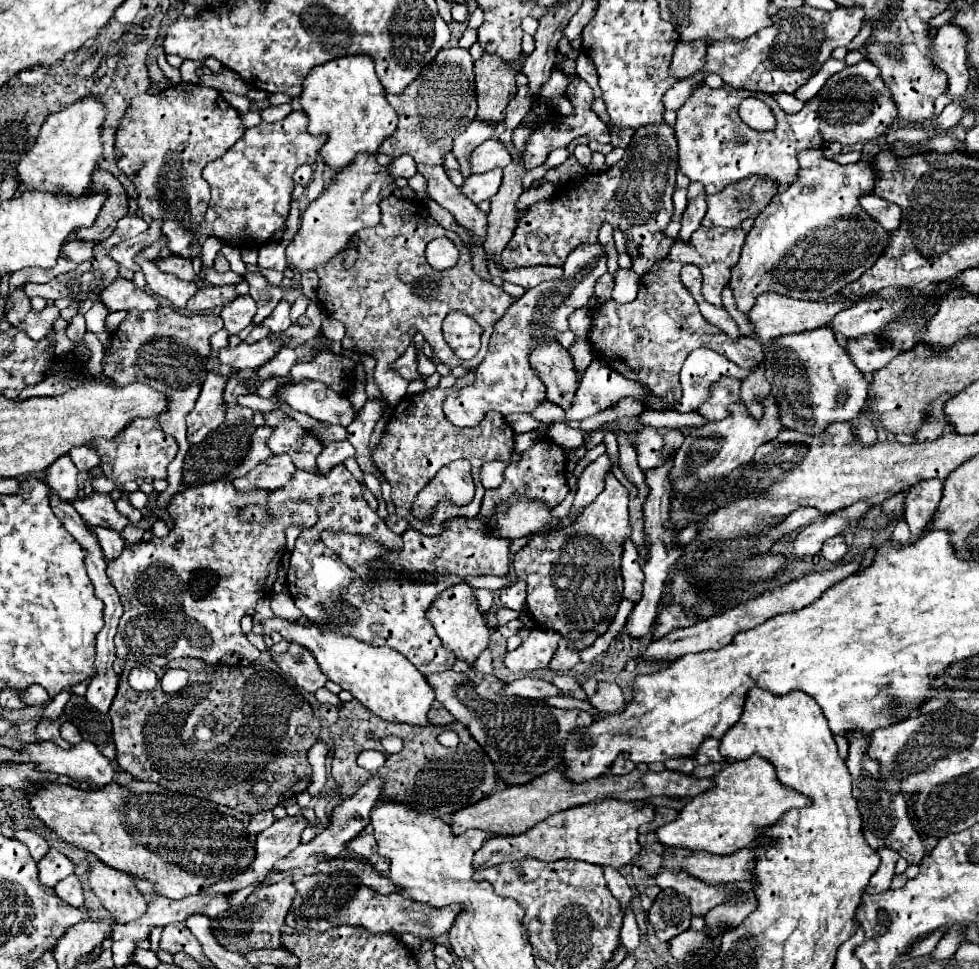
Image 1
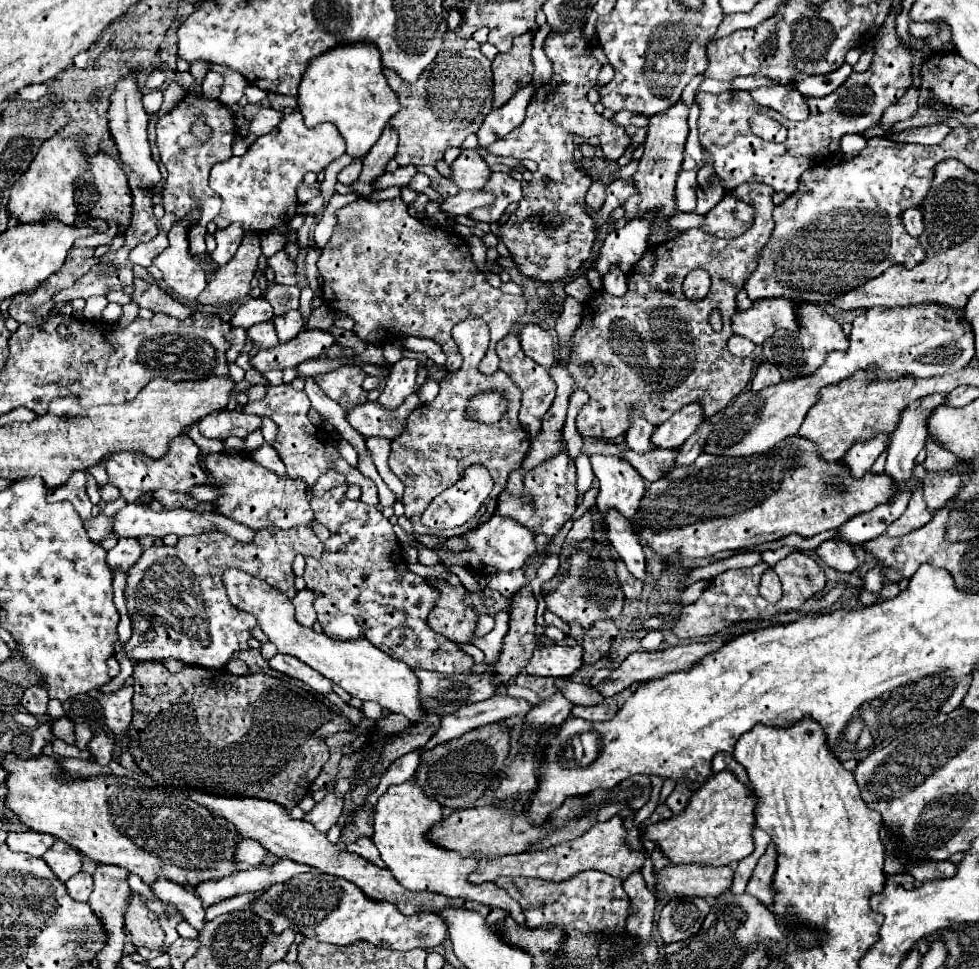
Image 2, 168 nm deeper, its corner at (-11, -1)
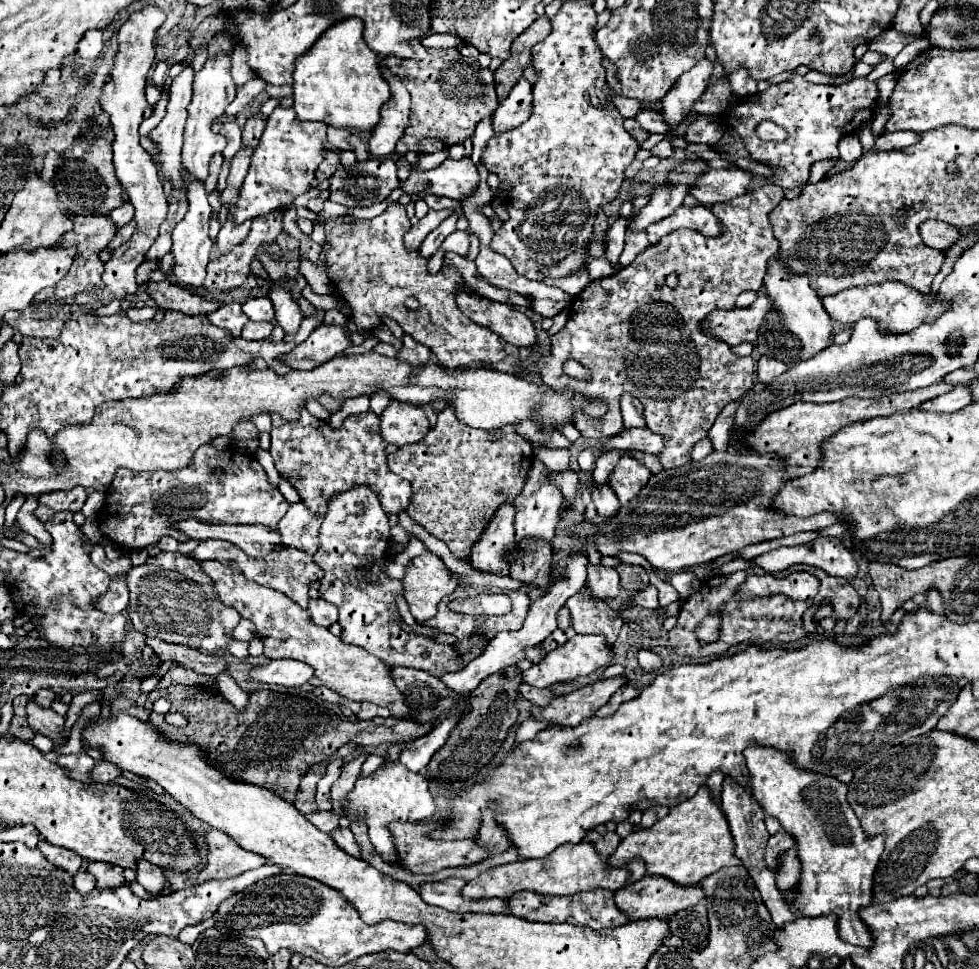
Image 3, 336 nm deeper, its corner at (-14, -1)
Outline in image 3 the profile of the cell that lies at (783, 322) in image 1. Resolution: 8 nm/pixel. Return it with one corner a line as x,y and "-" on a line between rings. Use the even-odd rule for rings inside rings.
758,295
756,301
746,309
730,309
730,311
712,311
708,319
702,321
704,335
710,335
718,341
728,343
730,347
750,341
756,345
758,327
762,325
766,313
774,311
770,299
766,295

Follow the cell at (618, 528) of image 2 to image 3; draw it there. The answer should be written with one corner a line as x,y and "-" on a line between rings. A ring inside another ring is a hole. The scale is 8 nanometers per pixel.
600,485
600,487
592,487
592,501
596,505
596,513
600,517
614,517
620,503
618,497
614,495
614,491
610,491
608,485

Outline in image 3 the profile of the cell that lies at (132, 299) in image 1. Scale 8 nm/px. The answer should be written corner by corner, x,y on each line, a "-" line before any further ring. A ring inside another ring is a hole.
168,281
150,283
148,295
156,301
158,307
168,311
180,311
184,315
206,315
216,311
222,305
218,301
208,301
196,293
190,293
184,287
172,285

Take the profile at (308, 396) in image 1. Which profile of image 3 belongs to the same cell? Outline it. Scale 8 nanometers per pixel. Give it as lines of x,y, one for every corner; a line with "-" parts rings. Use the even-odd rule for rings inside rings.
392,401
380,417
380,433
386,443
398,447
418,443
430,431
428,417
420,407

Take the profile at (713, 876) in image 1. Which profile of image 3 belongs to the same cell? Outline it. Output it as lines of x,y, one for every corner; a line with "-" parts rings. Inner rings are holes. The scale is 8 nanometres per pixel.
642,877
636,883
624,885
614,893
614,903
616,907
628,915
628,919
668,919
670,915
676,915
678,911
692,907
696,903
704,901
704,891
698,885
692,887
680,887
670,883
668,879
660,877

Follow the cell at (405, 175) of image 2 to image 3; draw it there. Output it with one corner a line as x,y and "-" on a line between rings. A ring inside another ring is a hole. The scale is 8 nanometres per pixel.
390,157
358,161
356,165
350,165
350,167
344,167
338,163
334,175
330,177
330,199
344,207
370,207
374,203
386,201
398,185
400,185
400,179
396,177
396,163

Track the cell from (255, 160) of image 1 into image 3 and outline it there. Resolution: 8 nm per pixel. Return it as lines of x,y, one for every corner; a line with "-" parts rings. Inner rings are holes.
276,107
262,133
260,145
254,151
250,171
240,187
238,203
230,209
228,217
236,223
244,223
246,219
256,219
272,211
284,211
298,195
306,193
312,187
314,171
322,161
326,127
328,125
322,121
302,123
292,107

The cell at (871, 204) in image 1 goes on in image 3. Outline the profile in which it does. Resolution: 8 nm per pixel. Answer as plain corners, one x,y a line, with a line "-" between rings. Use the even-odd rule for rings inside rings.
926,221
920,225
920,235
922,241
938,251
948,251
960,237
962,233
956,227
950,227
948,223
942,221

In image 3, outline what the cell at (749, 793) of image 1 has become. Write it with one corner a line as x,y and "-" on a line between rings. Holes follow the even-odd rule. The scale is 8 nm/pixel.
700,787
694,797
672,807
670,813
650,829
638,829
624,837
618,849
606,859
606,865
624,867
632,859
644,861
646,875
664,877
686,887
700,883
704,877
716,873
722,867
740,863
740,859
734,855
734,841
728,821
706,787

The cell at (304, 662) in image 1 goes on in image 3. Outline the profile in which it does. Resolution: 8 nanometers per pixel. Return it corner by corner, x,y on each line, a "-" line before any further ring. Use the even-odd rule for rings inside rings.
268,661
264,665
252,667
248,679
254,683
278,683
286,687
298,687
308,683
308,679
314,677
314,669
300,661

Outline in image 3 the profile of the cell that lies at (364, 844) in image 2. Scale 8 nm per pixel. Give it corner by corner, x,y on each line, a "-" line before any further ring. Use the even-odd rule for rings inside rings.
338,827
338,829
334,829
334,831
330,833
330,837
334,839
334,843
336,843
344,853
348,853
348,855
352,855
352,857
360,857
360,847
356,845
354,835
352,835
350,829

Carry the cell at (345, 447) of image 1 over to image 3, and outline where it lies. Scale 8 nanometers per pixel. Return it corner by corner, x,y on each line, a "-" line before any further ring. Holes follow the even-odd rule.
302,503
290,505
290,511
280,519
278,531
282,533
282,543
286,547
296,547
314,555
318,549
318,531
322,517
314,517

